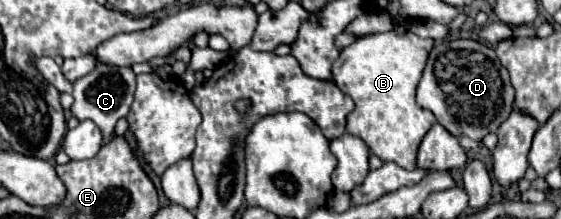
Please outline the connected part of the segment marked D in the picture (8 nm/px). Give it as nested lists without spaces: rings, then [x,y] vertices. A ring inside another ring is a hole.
[[[476,40],[436,42],[418,84],[416,102],[434,112],[436,120],[452,136],[464,134],[482,142],[484,136],[496,132],[514,110],[514,86],[510,86],[510,74],[502,62],[498,62],[492,48]]]

